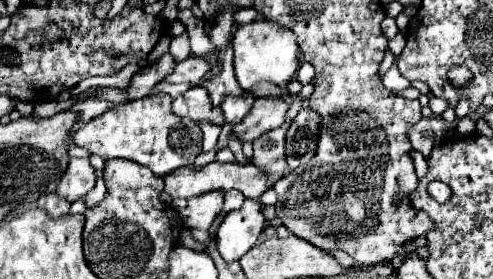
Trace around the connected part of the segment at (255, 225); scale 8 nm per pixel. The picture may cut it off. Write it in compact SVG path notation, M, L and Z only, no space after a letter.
M247 198L239 210L229 212L217 230L217 248L225 262L235 262L247 254L267 228L259 200Z

